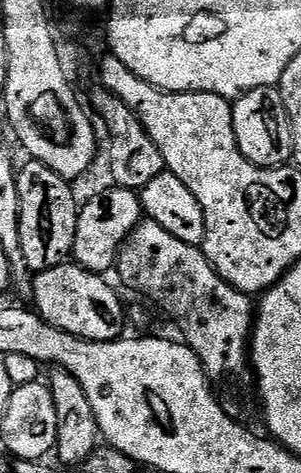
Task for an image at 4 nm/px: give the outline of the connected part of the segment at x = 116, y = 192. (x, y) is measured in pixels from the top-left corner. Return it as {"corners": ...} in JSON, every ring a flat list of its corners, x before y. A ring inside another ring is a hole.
{"corners":[[109,187,98,193,90,202,78,210,76,239,74,240,73,260,90,273,106,275,115,268,118,253,126,240,133,234,134,228,142,224,142,198,133,189]]}

